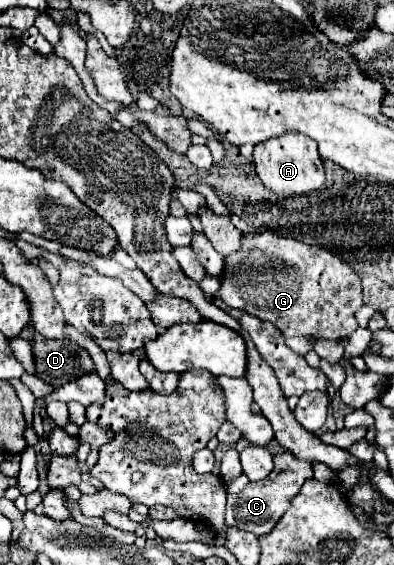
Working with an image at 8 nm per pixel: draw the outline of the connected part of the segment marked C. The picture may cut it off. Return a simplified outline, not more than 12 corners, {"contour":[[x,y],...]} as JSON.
{"contour":[[275,454],[267,480],[227,494],[227,526],[263,536],[287,512],[311,464]]}

